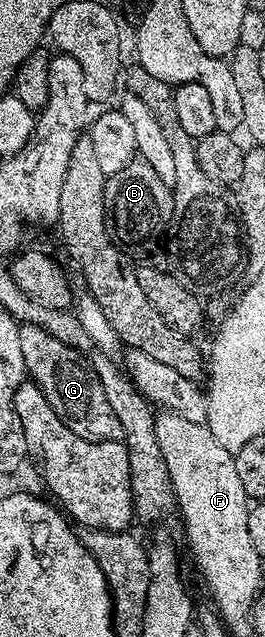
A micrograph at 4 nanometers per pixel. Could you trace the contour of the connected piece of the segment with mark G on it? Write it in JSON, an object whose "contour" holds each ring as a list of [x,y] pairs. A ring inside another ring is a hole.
{"contour":[[[20,325],[19,335],[21,336],[21,356],[25,356],[27,374],[45,392],[49,404],[55,409],[57,416],[61,416],[64,424],[73,428],[73,432],[77,432],[77,436],[90,442],[123,442],[121,420],[117,420],[117,415],[114,414],[108,398],[105,397],[105,388],[101,388],[101,380],[95,375],[90,365],[84,361],[79,351],[73,349],[72,346],[66,346],[61,340],[55,340],[49,332],[45,332],[43,326]]]}

